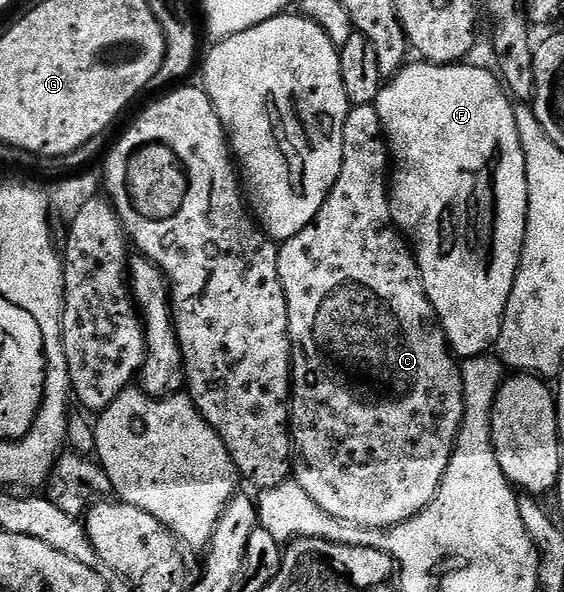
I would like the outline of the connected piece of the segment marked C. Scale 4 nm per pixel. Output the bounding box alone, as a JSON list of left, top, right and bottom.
[278,105,465,529]

